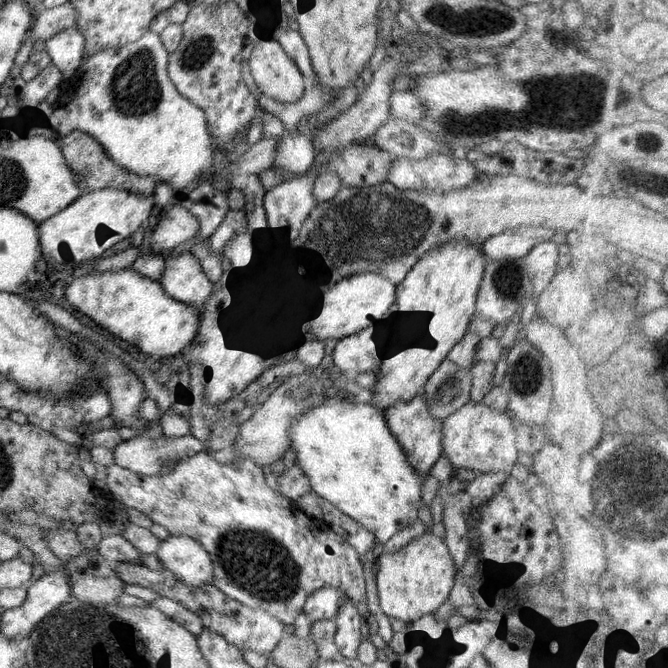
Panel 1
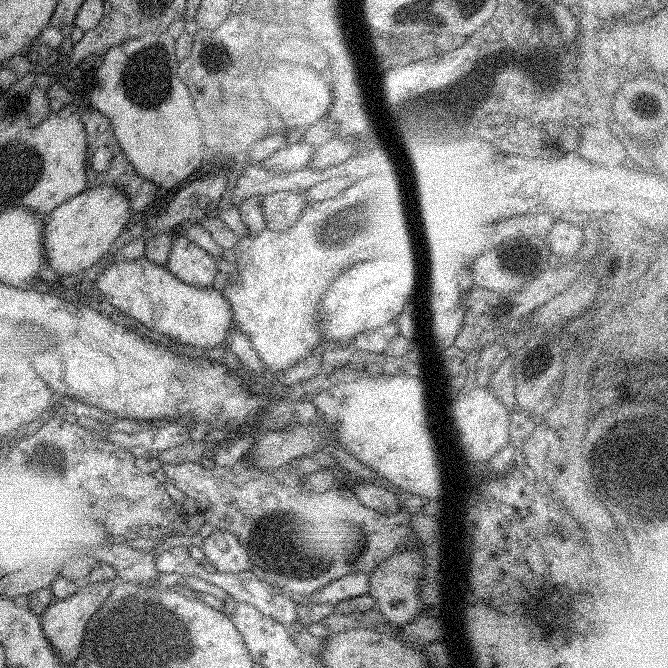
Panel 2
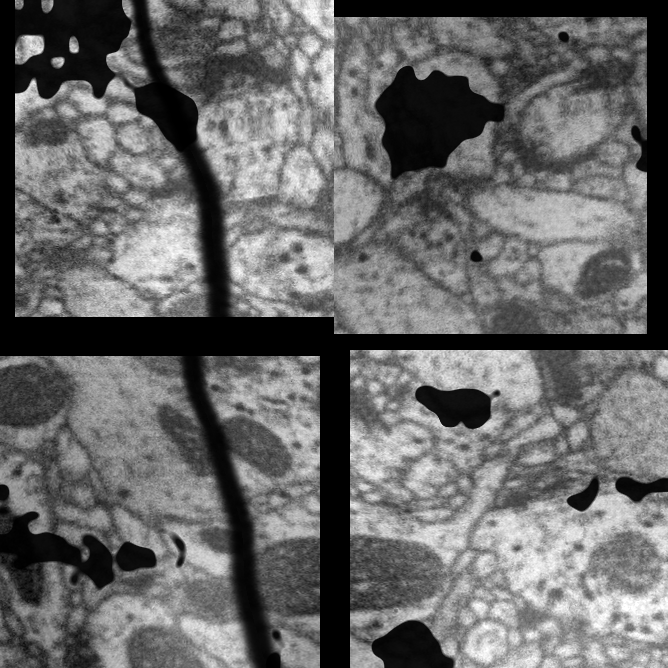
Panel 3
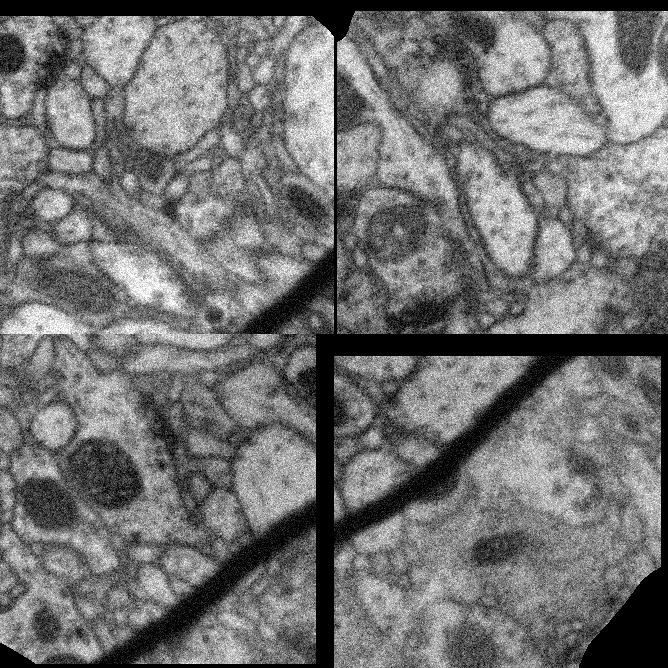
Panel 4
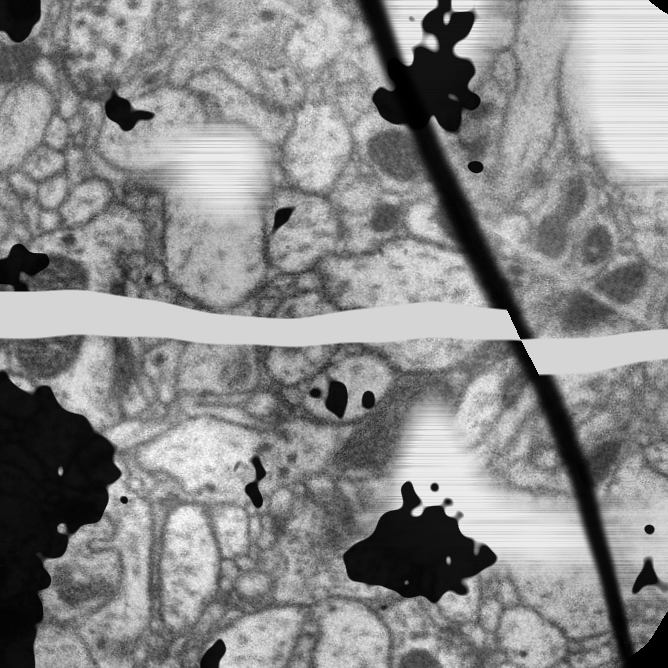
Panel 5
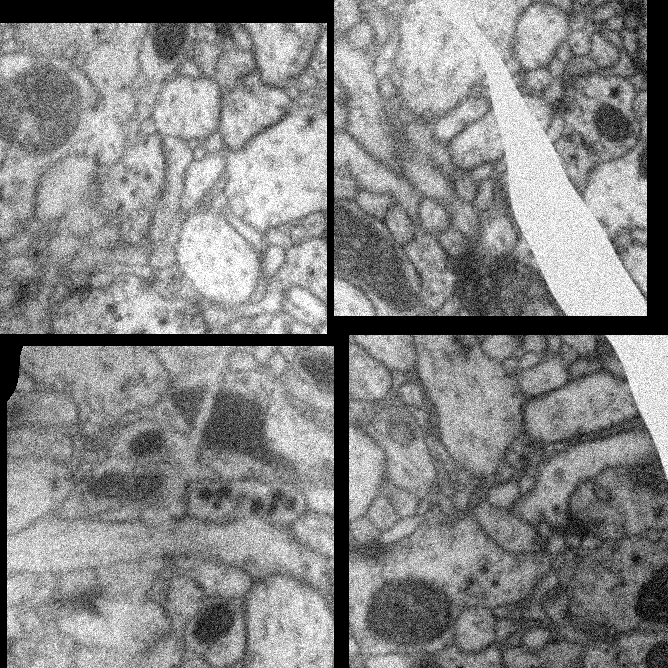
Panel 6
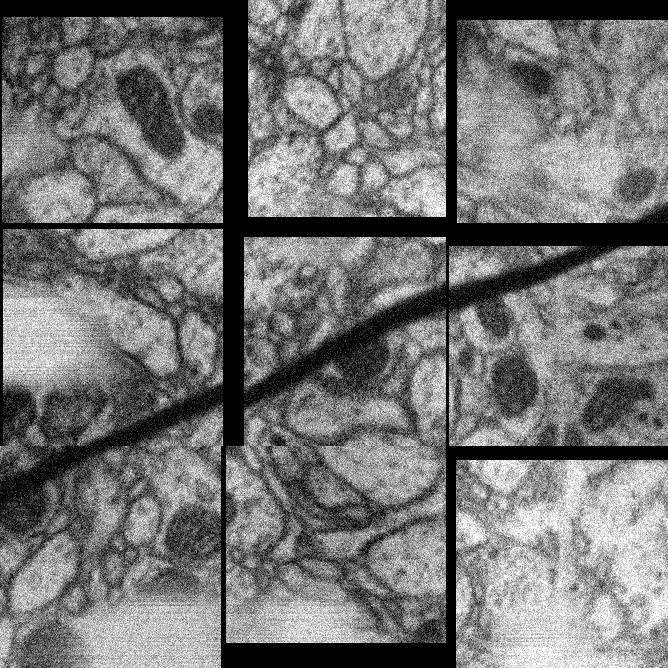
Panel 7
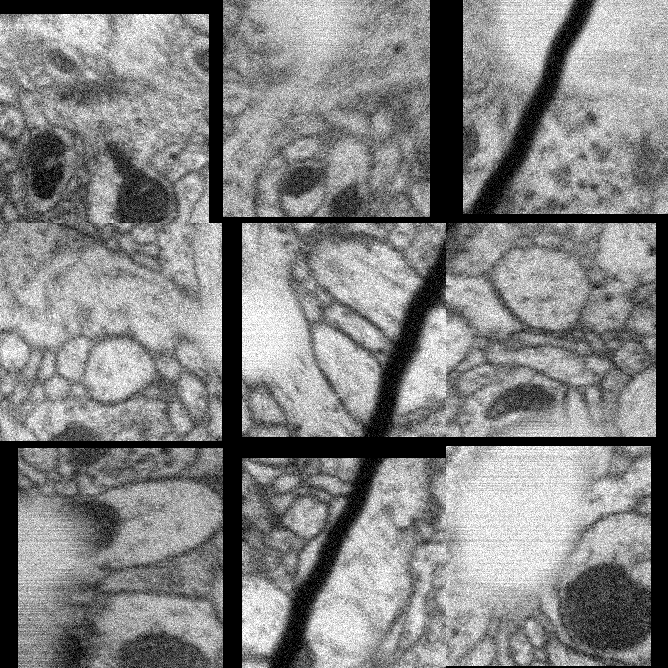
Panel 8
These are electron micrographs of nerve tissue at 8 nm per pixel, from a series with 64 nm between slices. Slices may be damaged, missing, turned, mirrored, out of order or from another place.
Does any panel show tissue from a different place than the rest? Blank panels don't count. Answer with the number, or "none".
3

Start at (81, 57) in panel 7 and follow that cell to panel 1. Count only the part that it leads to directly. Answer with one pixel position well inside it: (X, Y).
(67, 48)

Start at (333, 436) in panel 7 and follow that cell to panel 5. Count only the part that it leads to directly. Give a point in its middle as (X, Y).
(231, 363)

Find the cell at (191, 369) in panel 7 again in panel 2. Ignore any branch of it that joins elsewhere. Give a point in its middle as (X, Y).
(188, 262)

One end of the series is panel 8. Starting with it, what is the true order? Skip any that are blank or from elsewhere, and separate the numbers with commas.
8, 2, 1, 6, 5, 4, 7

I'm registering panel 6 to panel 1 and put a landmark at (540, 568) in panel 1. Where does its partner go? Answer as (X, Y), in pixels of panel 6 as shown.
(103, 212)

